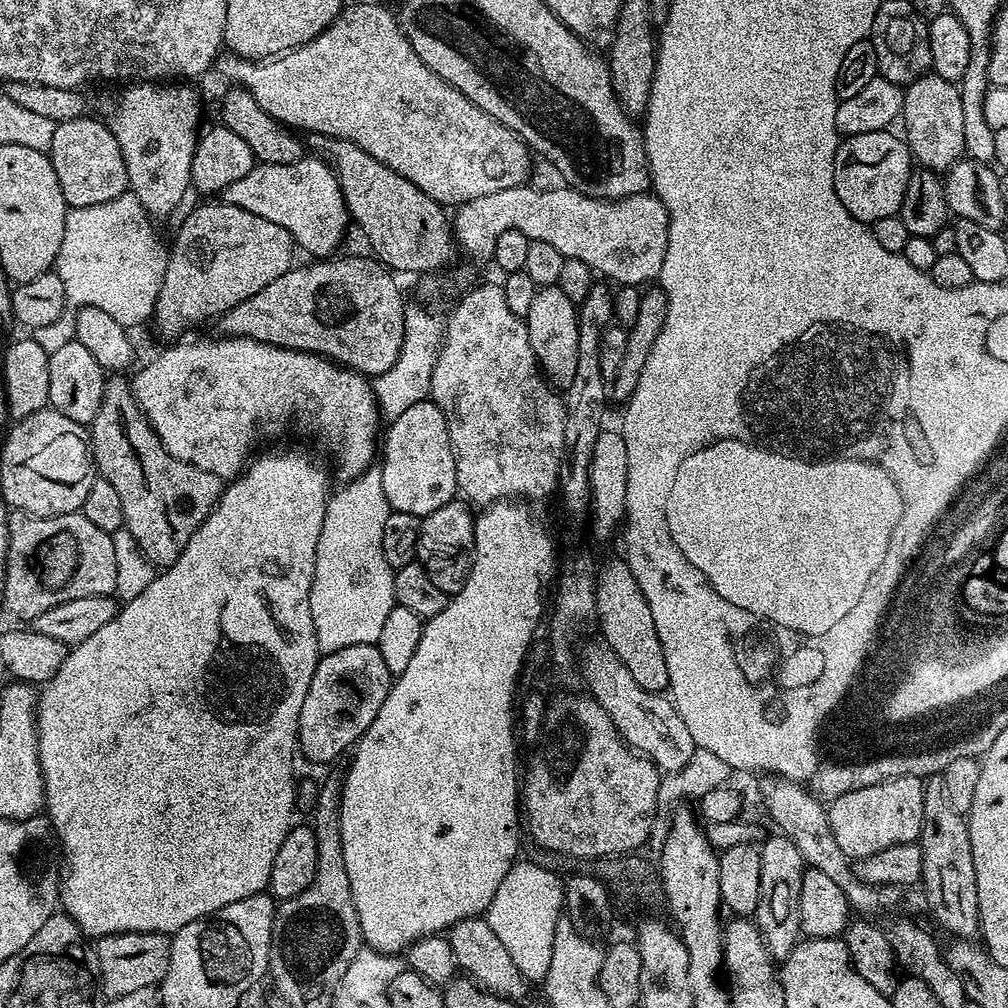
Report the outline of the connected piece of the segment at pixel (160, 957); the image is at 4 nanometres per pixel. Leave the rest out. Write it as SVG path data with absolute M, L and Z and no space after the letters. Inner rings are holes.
M119 932L99 937L95 941L94 951L98 958L100 989L105 997L121 996L160 985L170 966L171 945L171 939L163 932Z

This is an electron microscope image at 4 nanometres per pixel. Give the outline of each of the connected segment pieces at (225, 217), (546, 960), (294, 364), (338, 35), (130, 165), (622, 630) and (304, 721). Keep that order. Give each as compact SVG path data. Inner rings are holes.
M203 204L179 221L180 229L172 240L172 249L169 247L166 252L166 274L162 278L162 290L158 290L154 313L156 328L164 336L176 336L211 316L223 316L238 306L238 302L246 302L258 294L262 286L270 286L274 278L282 278L294 264L292 235L282 230L282 226L274 226L274 222L266 222L266 218L258 218L258 214L250 214L250 210L242 210L233 204Z
M521 859L513 863L512 868L502 878L502 886L498 886L498 894L490 902L486 919L490 930L498 934L502 946L514 960L514 964L528 982L543 982L546 978L546 970L550 970L550 957L554 955L554 934L558 922L564 912L564 884L548 868L543 868L540 864L531 864L530 861Z
M251 336L219 339L176 344L158 353L136 377L131 377L132 396L144 411L162 446L166 446L174 458L190 462L202 470L210 470L210 474L218 479L231 482L249 463L248 451L259 438L260 428L276 428L293 420L298 427L317 432L328 443L328 452L336 459L341 481L353 480L373 467L375 460L372 459L378 456L382 417L373 385L365 377L323 356L295 352L293 348L279 348L258 342Z
M351 4L341 8L340 13L332 19L332 25L325 32L318 34L300 48L293 48L291 52L285 52L263 62L253 62L235 54L224 54L219 57L218 69L220 68L221 74L226 79L232 80L228 82L247 90L258 102L258 106L262 106L262 110L266 110L266 114L270 114L289 129L299 130L304 134L317 132L354 142L354 146L366 150L366 154L378 158L378 162L382 162L390 170L402 174L402 178L414 182L414 186L418 186L418 190L422 190L422 194L434 198L434 202L438 202L441 206L449 206L448 204L459 206L474 198L482 198L482 194L498 194L498 190L521 187L527 181L524 179L527 178L528 171L532 168L532 160L534 161L533 153L528 145L506 126L502 126L502 122L490 118L490 114L486 114L481 108L474 106L474 102L470 102L470 98L466 98L458 90L454 90L454 86L450 86L445 80L438 78L438 74L434 74L434 70L427 68L422 62L422 58L418 58L418 54L414 54L414 46L410 46L407 34L400 28L400 21L393 13L391 16L380 4Z
M136 82L116 100L112 113L106 116L108 129L118 140L122 158L126 162L126 174L131 195L142 202L153 218L172 216L182 202L182 194L190 191L192 163L200 128L200 96L184 82Z
M622 558L608 560L601 566L596 577L596 620L603 643L608 644L618 654L618 658L634 674L634 682L642 686L642 690L663 693L668 687L666 674L666 654L662 654L662 642L658 642L658 630L654 630L654 617L650 614L650 606L646 606L646 598L630 570L630 566Z
M374 644L346 646L346 650L321 655L314 678L310 678L310 690L306 690L306 702L302 702L298 722L298 748L302 756L304 752L305 758L314 763L328 764L344 751L347 753L370 722L378 718L378 710L382 710L382 702L386 702L393 683L392 672L386 670L386 662L382 662L382 654Z

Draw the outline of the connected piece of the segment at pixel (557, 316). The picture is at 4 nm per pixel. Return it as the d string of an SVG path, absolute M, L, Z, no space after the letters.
M558 286L537 287L534 294L534 302L530 305L528 315L523 317L525 326L530 334L530 346L536 355L536 363L540 365L540 371L546 377L549 384L557 389L567 389L569 382L574 378L574 370L578 370L578 319L577 305L572 303L566 294Z

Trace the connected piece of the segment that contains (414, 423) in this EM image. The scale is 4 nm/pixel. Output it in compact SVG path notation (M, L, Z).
M431 398L414 403L414 406L403 411L396 420L387 425L382 436L382 460L383 456L384 461L379 465L382 470L382 490L393 512L414 514L423 518L438 510L438 506L446 506L446 502L450 502L457 495L456 463L446 418Z

